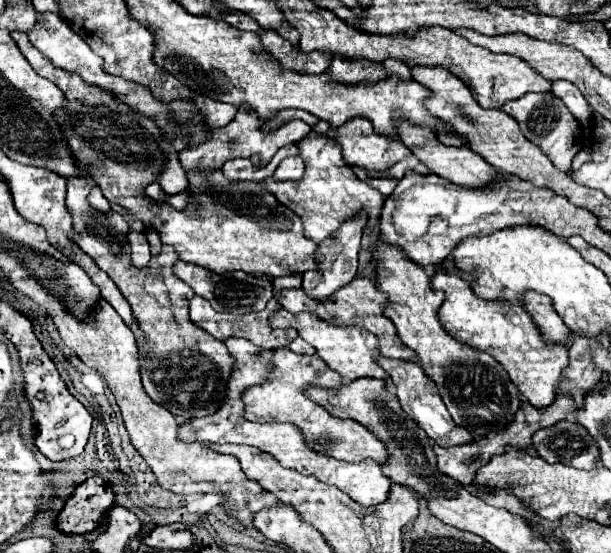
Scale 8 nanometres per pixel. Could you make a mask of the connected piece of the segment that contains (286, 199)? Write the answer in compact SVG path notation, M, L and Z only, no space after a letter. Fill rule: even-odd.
M310 132L304 140L298 144L300 156L306 164L306 172L300 182L276 182L274 178L266 178L266 188L288 208L292 208L304 222L304 234L312 238L316 244L322 244L324 240L330 240L334 232L340 230L340 226L356 216L360 212L366 212L366 226L364 232L378 226L380 210L386 200L384 194L380 194L376 188L372 188L368 182L360 180L350 166L342 160L340 146L328 138L318 136Z

